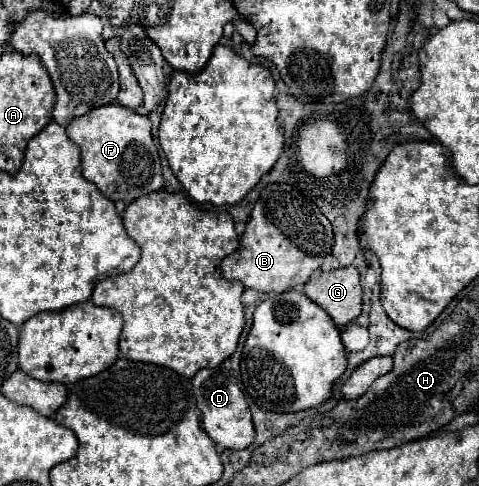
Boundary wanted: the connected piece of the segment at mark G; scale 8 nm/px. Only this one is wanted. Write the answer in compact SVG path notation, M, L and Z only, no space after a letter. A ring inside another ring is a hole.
M355 266L321 272L303 290L331 316L337 328L347 326L361 314L361 286Z

